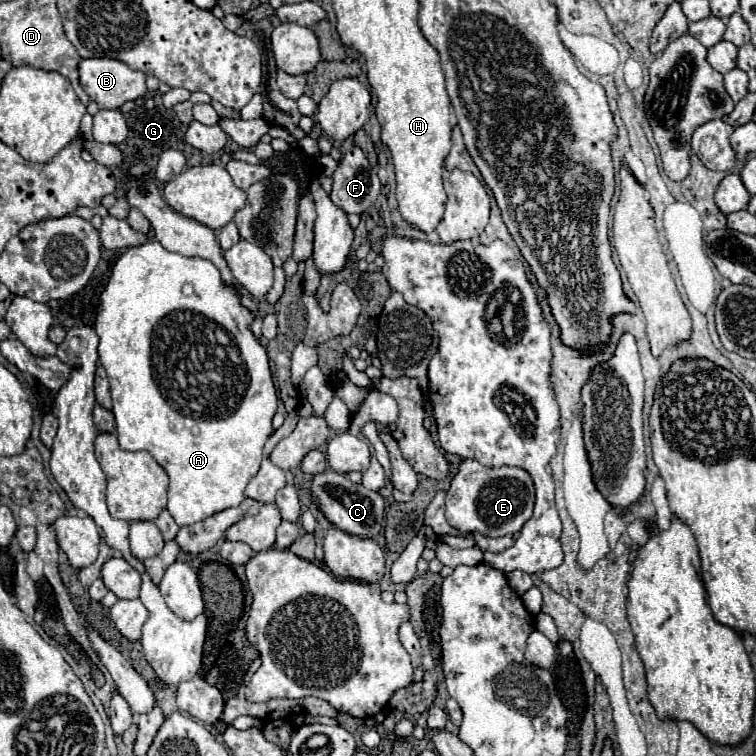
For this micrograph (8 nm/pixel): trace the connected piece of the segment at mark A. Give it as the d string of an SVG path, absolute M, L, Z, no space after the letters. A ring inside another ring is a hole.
M148 241L140 247L130 247L112 267L110 281L106 289L100 295L100 305L102 311L98 313L94 321L94 329L100 337L98 345L98 357L100 363L104 365L110 381L110 393L112 393L112 413L116 417L116 435L118 443L124 451L148 451L156 463L168 473L170 477L170 489L168 489L168 513L176 519L180 527L184 525L194 525L198 521L204 521L206 517L220 513L228 507L236 507L244 499L244 489L252 475L260 469L262 461L262 447L266 439L272 435L272 417L278 407L278 397L268 365L268 355L266 347L248 331L248 325L252 323L250 311L244 311L240 307L240 297L232 287L224 287L220 283L220 271L206 259L190 259L180 253L170 253L166 251L158 241Z

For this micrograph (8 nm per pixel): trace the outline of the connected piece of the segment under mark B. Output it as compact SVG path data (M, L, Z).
M94 57L80 61L80 85L100 109L120 109L126 101L134 101L146 93L146 75L130 69L126 63L108 57Z

